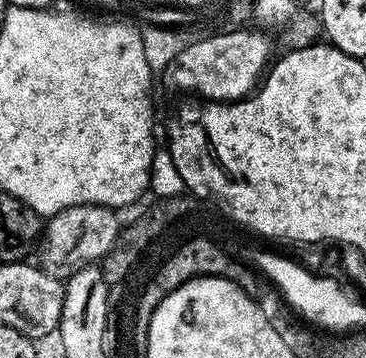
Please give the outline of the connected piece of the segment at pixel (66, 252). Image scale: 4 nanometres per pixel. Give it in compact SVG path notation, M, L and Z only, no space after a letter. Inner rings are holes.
M71 206L62 212L51 215L46 222L46 233L38 246L38 265L45 274L51 278L67 280L75 270L81 270L83 266L99 263L110 252L110 248L116 243L116 237L120 235L122 221L115 209L111 206Z

